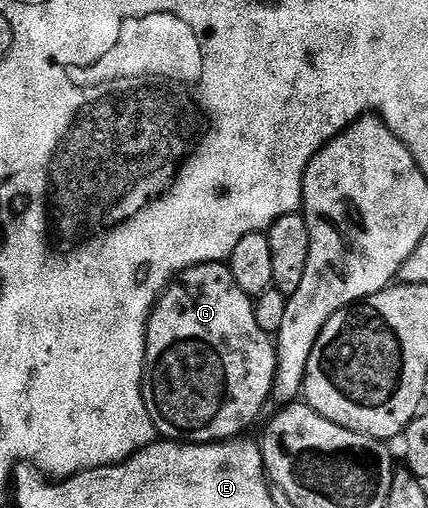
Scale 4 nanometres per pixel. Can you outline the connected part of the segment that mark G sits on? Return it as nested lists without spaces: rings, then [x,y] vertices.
[[[227,263],[196,264],[185,272],[179,273],[176,279],[160,293],[152,315],[148,317],[148,337],[146,338],[146,354],[144,355],[144,401],[146,410],[152,419],[152,425],[163,439],[175,440],[185,444],[215,444],[221,440],[239,437],[256,419],[260,411],[272,400],[272,387],[276,384],[276,346],[273,337],[258,326],[258,318],[254,318],[256,305],[253,297],[238,287],[234,282],[234,274]]]

